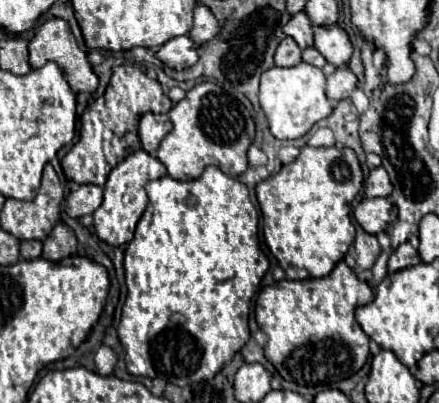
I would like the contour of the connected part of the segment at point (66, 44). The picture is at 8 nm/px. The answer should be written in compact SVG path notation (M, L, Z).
M49 19L45 21L39 31L35 33L33 41L29 43L29 63L31 67L43 67L47 61L53 61L57 63L61 69L63 69L63 75L67 79L67 83L71 85L71 89L75 93L95 93L95 89L99 87L99 79L97 75L93 73L93 67L91 63L87 61L87 53L83 53L79 47L77 47L77 41L67 25L67 21L63 19Z

